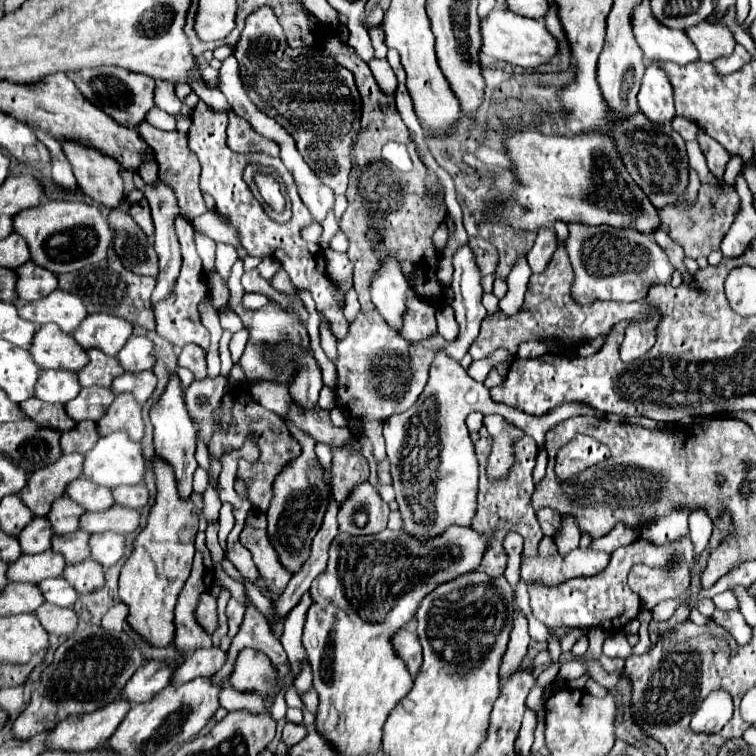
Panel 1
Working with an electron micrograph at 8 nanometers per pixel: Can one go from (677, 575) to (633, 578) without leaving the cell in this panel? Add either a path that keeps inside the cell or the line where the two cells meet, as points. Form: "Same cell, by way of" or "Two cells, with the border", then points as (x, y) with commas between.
Same cell, by way of (637, 580)

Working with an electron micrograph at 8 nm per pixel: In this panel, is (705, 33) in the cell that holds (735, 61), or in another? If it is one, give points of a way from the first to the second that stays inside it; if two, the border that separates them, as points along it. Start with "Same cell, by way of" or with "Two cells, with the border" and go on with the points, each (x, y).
Two cells, with the border (712, 63), (713, 61), (716, 61), (718, 58), (730, 56), (730, 54), (733, 54), (734, 48), (736, 47), (737, 43)

